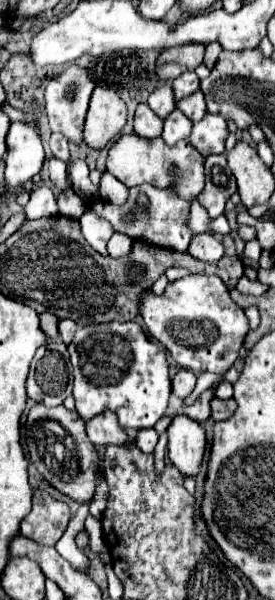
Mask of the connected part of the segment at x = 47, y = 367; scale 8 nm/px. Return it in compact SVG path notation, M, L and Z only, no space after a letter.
M45 342L33 362L27 376L27 396L45 406L59 406L73 388L73 366L69 362L67 346L57 342Z

